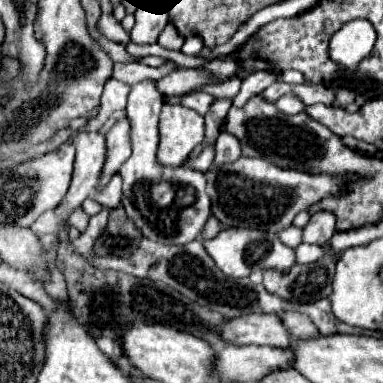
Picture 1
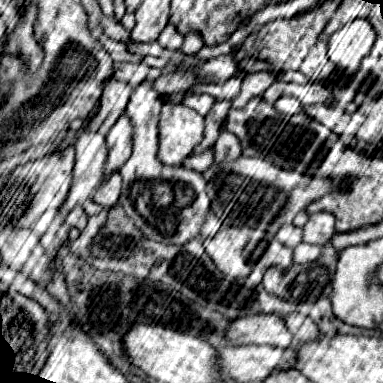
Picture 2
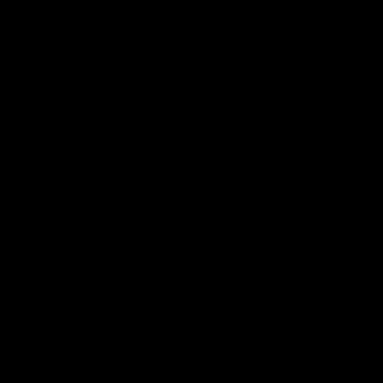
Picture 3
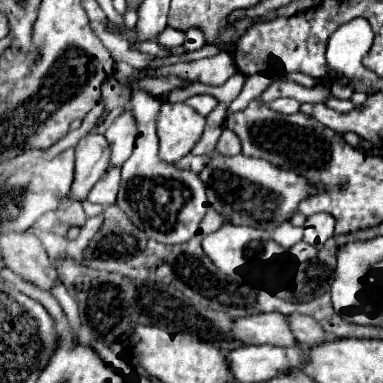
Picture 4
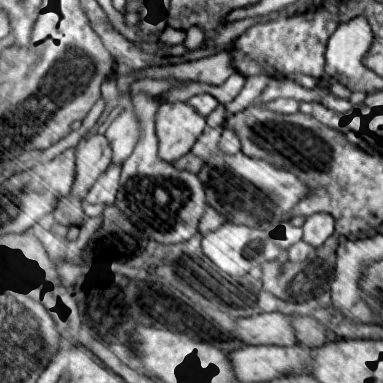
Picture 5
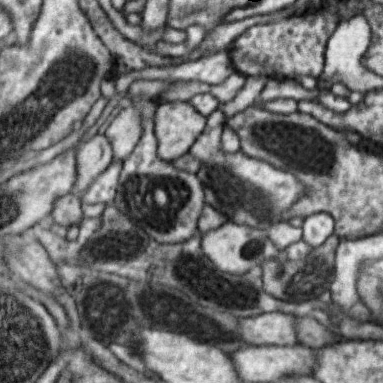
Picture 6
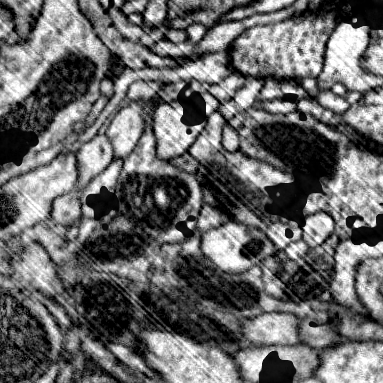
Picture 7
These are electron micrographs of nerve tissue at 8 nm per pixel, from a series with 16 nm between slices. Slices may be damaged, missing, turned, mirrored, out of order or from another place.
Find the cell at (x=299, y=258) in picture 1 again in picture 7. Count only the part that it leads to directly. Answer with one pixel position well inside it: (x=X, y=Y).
(x=296, y=250)

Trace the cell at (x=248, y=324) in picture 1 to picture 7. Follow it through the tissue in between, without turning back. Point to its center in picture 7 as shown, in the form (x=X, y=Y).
(x=278, y=329)

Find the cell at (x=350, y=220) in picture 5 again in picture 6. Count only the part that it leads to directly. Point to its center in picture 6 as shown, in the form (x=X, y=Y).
(x=362, y=190)

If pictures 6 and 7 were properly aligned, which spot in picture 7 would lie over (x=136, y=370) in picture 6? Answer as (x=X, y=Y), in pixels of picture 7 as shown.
(x=136, y=370)

